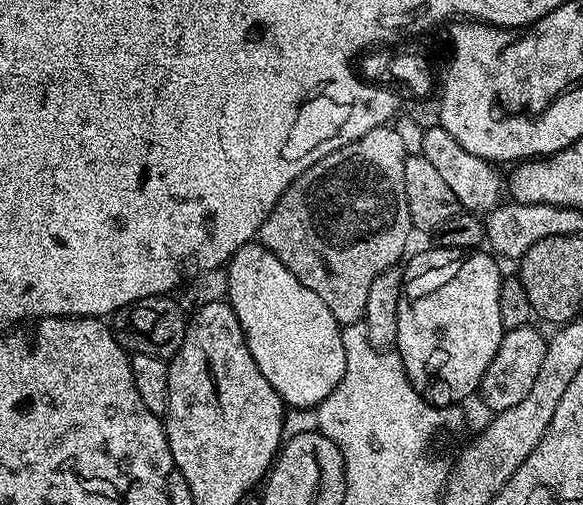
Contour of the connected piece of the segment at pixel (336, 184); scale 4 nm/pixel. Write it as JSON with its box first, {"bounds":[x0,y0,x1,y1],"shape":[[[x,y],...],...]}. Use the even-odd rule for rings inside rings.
{"bounds":[259,126,414,325],"shape":[[[382,126],[363,134],[347,146],[327,154],[308,168],[269,212],[259,233],[259,243],[271,250],[307,290],[315,290],[323,298],[323,306],[331,310],[338,325],[359,324],[365,319],[367,294],[371,282],[406,255],[409,232],[414,231],[407,206],[407,190],[403,186],[403,166],[407,149],[405,140],[393,129]]]}

